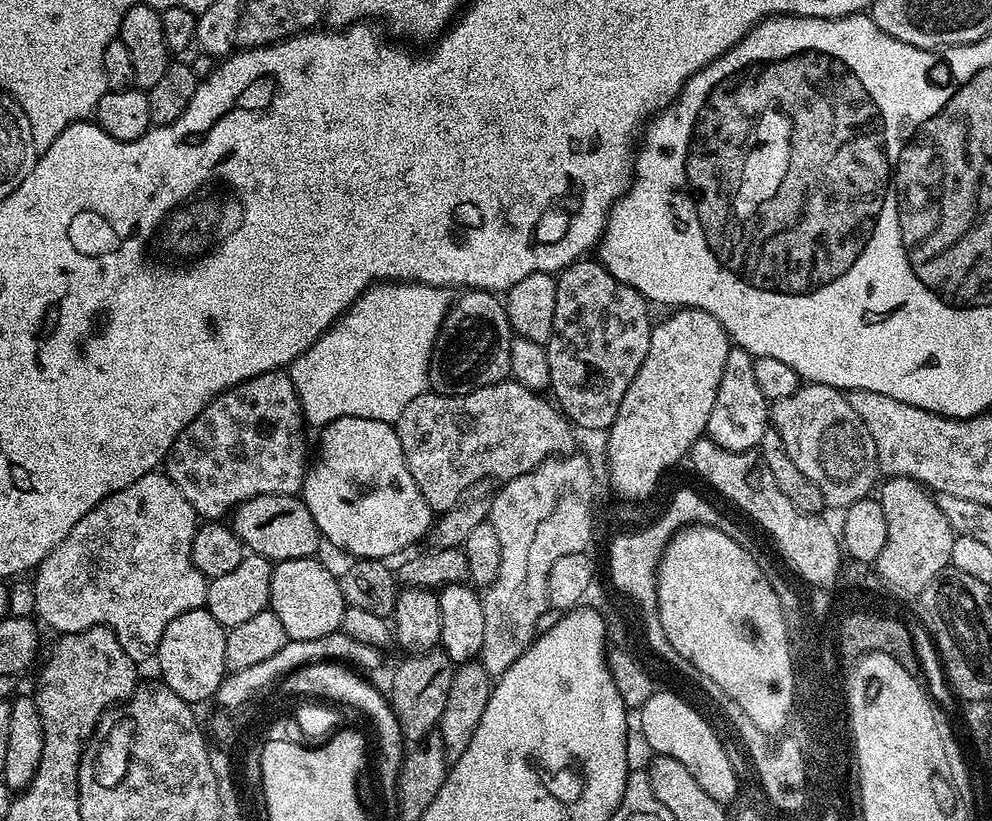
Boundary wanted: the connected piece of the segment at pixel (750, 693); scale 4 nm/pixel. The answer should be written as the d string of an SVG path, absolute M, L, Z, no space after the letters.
M689 526L673 536L672 541L668 543L663 558L660 560L660 571L656 574L656 597L658 598L660 617L662 618L662 630L666 630L666 638L670 646L675 648L686 662L692 664L697 673L705 675L726 694L736 696L736 701L744 704L744 712L748 712L748 716L752 716L752 720L756 720L756 724L760 724L760 728L780 728L780 724L784 724L784 712L788 712L788 703L798 691L798 672L794 667L794 653L786 622L783 620L783 610L778 594L775 593L770 576L767 576L760 569L759 562L732 537L732 534L717 528Z

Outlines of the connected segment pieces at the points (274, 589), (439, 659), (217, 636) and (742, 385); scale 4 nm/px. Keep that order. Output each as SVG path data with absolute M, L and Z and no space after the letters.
M316 558L279 561L272 569L270 580L270 610L278 614L290 640L322 638L337 631L345 610L344 595L339 579Z
M442 650L408 654L403 659L392 672L390 703L404 740L416 746L437 731L442 710L446 710L446 694L450 694L454 665Z
M207 607L198 610L186 610L186 614L178 614L170 626L162 634L162 642L156 647L155 663L160 663L160 676L164 687L174 690L178 698L185 700L188 696L201 696L205 702L215 697L218 686L224 681L228 663L226 662L226 638L228 633L214 618L214 614L208 612Z
M729 347L726 370L718 384L718 395L710 409L707 439L718 446L735 452L751 452L759 449L762 438L770 431L770 402L758 387L754 378L754 357L744 348Z

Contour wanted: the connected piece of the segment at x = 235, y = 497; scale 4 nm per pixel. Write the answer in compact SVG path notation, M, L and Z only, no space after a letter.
M287 371L258 374L218 393L204 407L202 414L198 414L198 418L194 418L194 422L190 422L182 434L178 434L162 468L174 486L186 494L186 502L190 502L197 517L216 522L255 496L294 496L303 489L306 475L304 428L306 421L300 410L300 399Z

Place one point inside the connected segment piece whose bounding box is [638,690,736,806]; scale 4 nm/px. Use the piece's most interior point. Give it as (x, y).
(672, 729)

